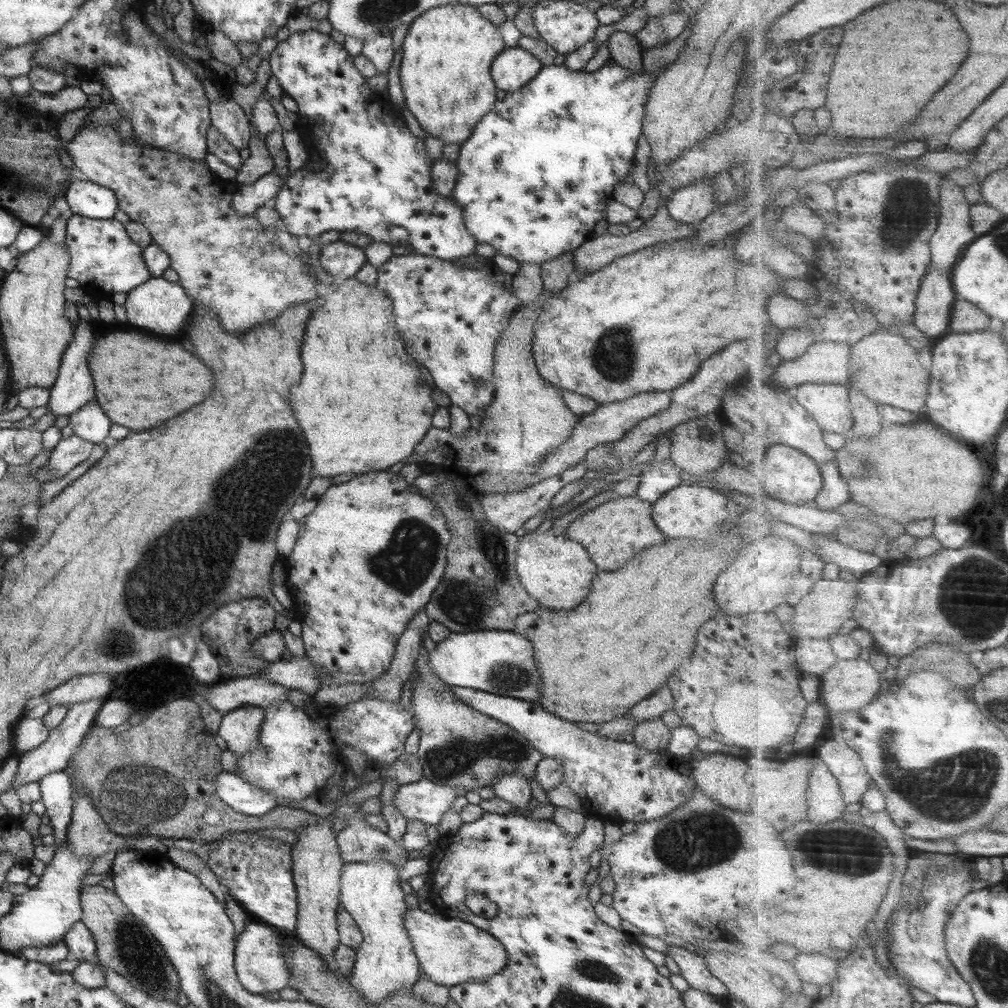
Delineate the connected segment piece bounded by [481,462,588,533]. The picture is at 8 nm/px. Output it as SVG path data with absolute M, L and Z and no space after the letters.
M582 462L575 467L564 471L561 475L542 479L541 481L532 484L532 486L524 488L523 491L485 495L481 501L484 504L487 521L491 522L494 526L497 526L500 530L510 533L521 533L523 524L529 518L532 518L532 516L540 514L542 510L551 507L552 499L556 496L560 488L566 486L569 482L584 479L587 478L587 476L588 470L586 470L586 466L584 462Z

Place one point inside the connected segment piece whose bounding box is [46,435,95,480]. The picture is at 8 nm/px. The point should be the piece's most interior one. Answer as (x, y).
(69, 452)

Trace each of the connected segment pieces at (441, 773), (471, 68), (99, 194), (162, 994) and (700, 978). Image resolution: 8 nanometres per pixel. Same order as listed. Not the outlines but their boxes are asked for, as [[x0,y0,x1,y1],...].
[[410,638,545,795],[400,3,507,144],[64,181,119,220],[81,884,179,1001],[667,946,727,1001]]

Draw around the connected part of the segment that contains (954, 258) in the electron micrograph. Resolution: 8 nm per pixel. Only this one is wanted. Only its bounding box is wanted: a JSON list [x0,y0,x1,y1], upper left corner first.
[933,174,978,276]

